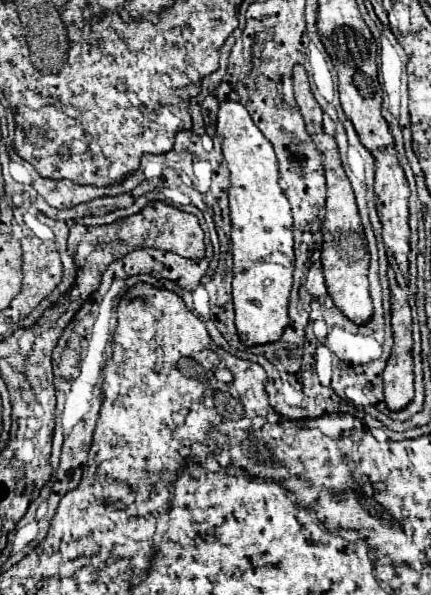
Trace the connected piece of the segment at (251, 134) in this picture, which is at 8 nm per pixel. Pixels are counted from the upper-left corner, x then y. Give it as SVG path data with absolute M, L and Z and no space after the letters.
M224 100L216 122L222 140L222 152L230 170L230 216L232 216L232 254L234 254L234 282L232 298L236 312L236 330L246 346L276 342L288 326L288 296L292 290L294 272L294 236L290 202L278 186L278 160L270 140L252 122L248 110L240 102Z

